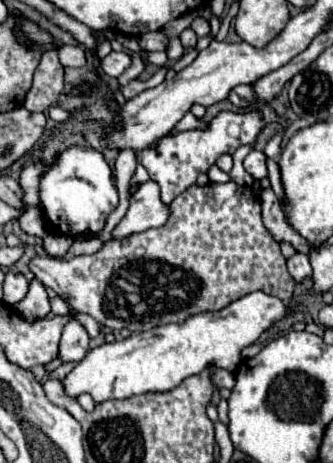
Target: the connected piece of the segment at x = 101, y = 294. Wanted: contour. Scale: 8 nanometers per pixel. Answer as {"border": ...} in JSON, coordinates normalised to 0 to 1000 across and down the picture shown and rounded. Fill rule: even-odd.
{"border":[[[682,393],[682,397],[622,397],[622,402],[604,402],[604,406],[598,406],[598,402],[568,402],[568,410],[556,410],[550,419],[538,419],[538,423],[514,436],[508,454],[514,454],[514,458],[508,458],[508,475],[502,475],[489,488],[477,488],[477,492],[453,492],[453,497],[399,505],[399,510],[387,510],[387,514],[375,514],[375,518],[363,518],[363,523],[351,523],[351,518],[315,523],[315,531],[309,531],[297,544],[285,544],[285,549],[273,549],[273,553],[231,553],[231,557],[219,557],[219,562],[207,562],[207,566],[201,566],[201,562],[183,562],[183,557],[159,557],[159,553],[111,553],[111,557],[99,557],[99,566],[93,566],[93,587],[99,587],[141,622],[165,626],[189,648],[201,648],[219,670],[279,683],[303,704],[321,704],[321,708],[333,708],[333,713],[369,713],[369,708],[381,708],[381,713],[393,713],[393,717],[435,717],[435,713],[453,713],[453,708],[465,708],[465,704],[508,700],[508,695],[544,700],[544,695],[556,695],[568,683],[586,683],[586,678],[604,678],[604,674],[652,674],[652,670],[688,661],[700,648],[718,648],[718,644],[730,644],[730,639],[742,639],[748,631],[766,631],[766,626],[784,626],[784,631],[796,631],[796,635],[814,635],[814,639],[838,644],[844,652],[856,652],[856,661],[868,661],[868,652],[874,652],[874,644],[880,644],[886,609],[880,609],[880,600],[874,600],[868,587],[862,587],[856,557],[850,557],[850,549],[844,549],[838,527],[814,514],[808,497],[802,497],[802,492],[790,488],[790,479],[784,479],[784,441],[778,441],[778,432],[772,432],[772,423],[760,419],[754,406],[742,406],[742,402],[712,402],[706,393]],[[321,566],[333,570],[333,596],[327,596],[327,600],[315,600],[309,592],[285,587],[291,575],[303,575],[303,570],[315,575]]]}

